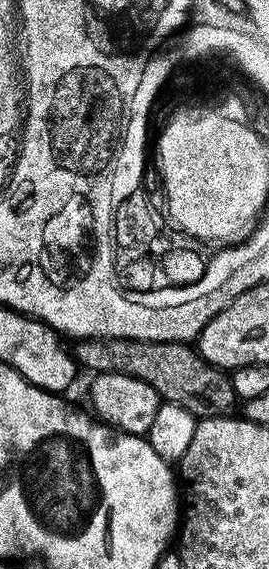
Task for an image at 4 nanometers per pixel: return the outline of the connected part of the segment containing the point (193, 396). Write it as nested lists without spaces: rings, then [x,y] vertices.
[[[81,340],[74,356],[92,375],[130,375],[130,379],[142,379],[150,383],[154,391],[167,404],[177,405],[193,414],[197,419],[222,417],[237,408],[238,398],[232,378],[227,372],[206,365],[191,344],[171,345],[149,341],[85,341]]]

